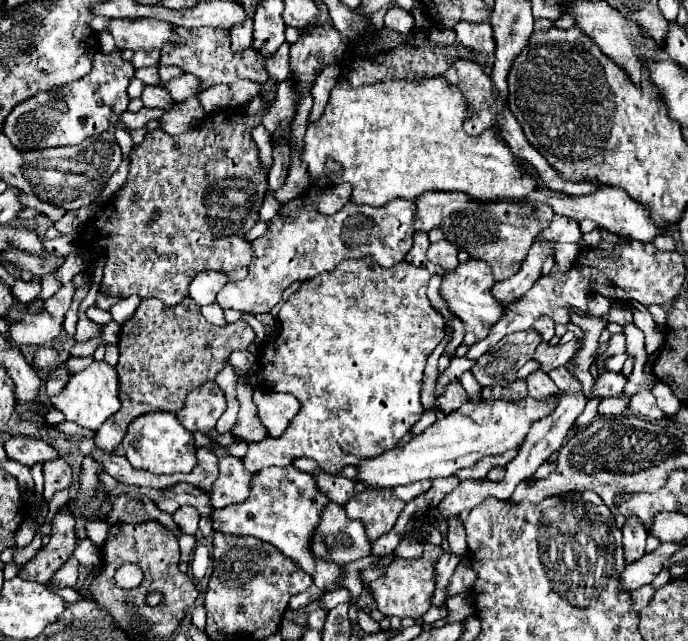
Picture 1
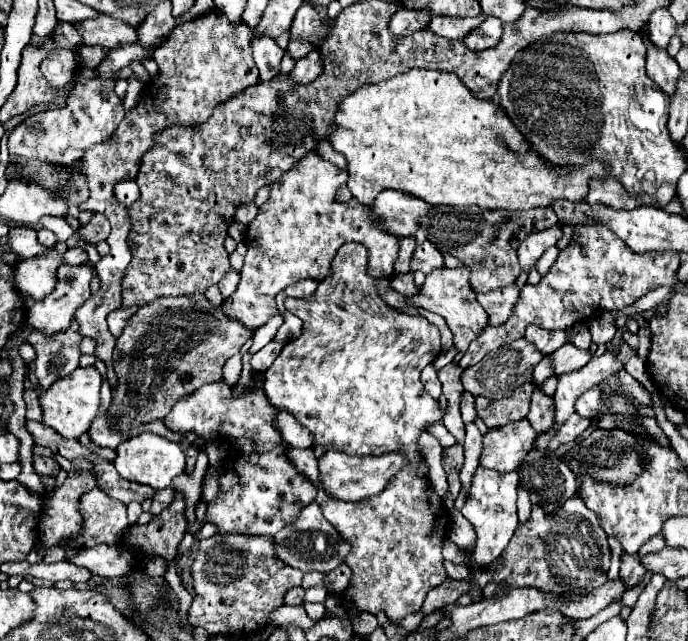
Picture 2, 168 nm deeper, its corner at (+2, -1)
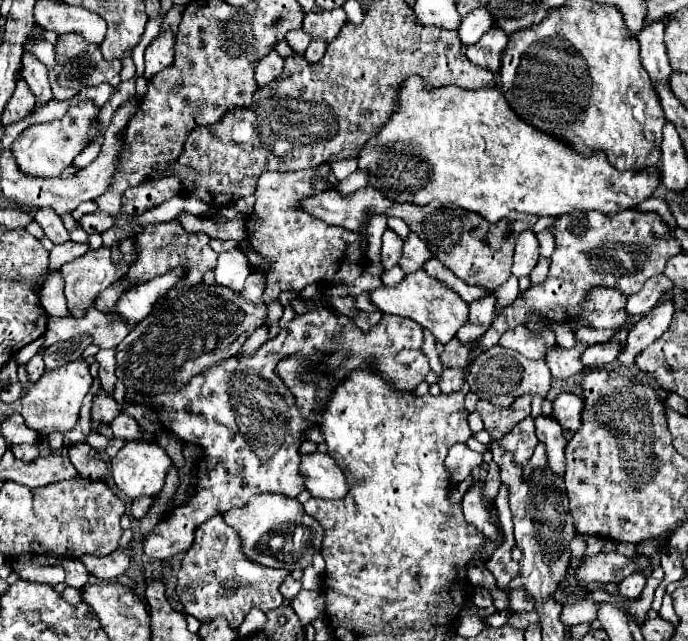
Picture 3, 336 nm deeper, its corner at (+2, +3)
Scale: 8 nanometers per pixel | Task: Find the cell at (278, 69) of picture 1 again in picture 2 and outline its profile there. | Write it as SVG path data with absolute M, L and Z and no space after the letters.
M290 39L286 53L288 53L288 55L294 59L294 61L298 61L300 57L306 57L306 55L308 55L312 49L314 49L314 45L310 45L310 43L304 43L304 41Z

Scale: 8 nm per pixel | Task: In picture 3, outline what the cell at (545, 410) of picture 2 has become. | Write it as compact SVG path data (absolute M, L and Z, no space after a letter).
M540 415L534 423L536 423L536 437L546 447L546 461L548 461L550 473L554 473L558 477L564 477L564 473L566 473L564 471L566 469L564 449L566 449L568 439L566 439L562 427L546 415Z

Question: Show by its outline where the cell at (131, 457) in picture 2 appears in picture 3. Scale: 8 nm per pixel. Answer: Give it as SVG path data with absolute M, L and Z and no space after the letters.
M126 443L118 455L110 461L110 477L114 481L114 485L128 497L128 499L138 499L142 495L158 495L164 487L164 479L166 479L166 471L172 465L172 459L168 457L168 453L158 447L156 443Z

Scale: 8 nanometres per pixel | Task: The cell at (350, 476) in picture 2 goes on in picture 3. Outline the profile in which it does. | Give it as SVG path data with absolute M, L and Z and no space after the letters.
M316 451L312 455L302 455L300 469L304 477L304 489L310 491L312 497L342 499L342 495L346 495L346 475L328 453Z

